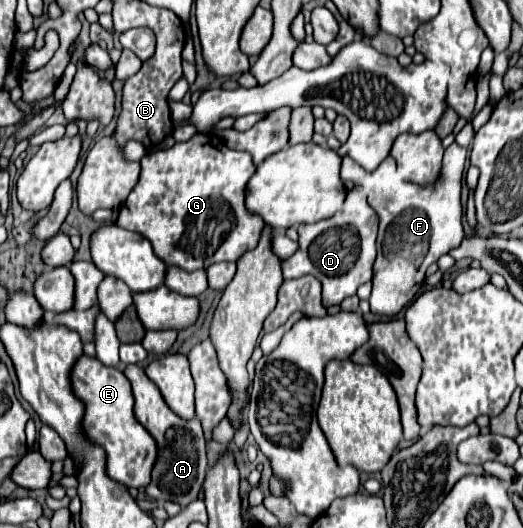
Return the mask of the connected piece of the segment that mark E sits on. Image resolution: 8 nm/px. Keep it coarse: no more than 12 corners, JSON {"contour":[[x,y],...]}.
{"contour":[[80,355],[70,379],[106,475],[146,487],[156,441],[126,375]]}

